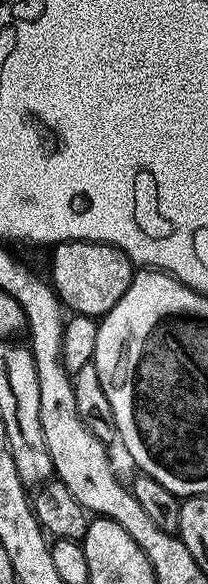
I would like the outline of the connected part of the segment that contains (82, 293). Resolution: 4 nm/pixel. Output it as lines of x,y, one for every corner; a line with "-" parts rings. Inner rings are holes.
71,239
68,243
54,244
51,255
49,282
59,296
60,304
75,315
102,317
125,297
136,268
130,257
108,243
90,243

